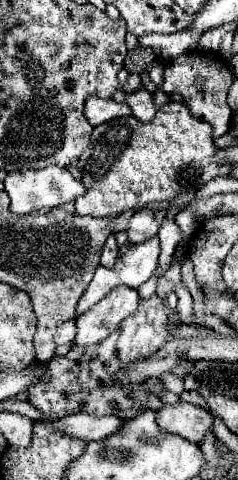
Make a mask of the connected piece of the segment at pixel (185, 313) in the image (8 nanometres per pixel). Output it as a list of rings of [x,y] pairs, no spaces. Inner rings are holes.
[[[181,281],[175,289],[177,297],[179,297],[179,305],[177,305],[177,311],[179,311],[179,317],[185,325],[189,325],[189,319],[193,317],[193,299],[191,299],[191,293],[185,285],[185,281]]]

